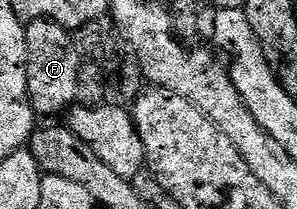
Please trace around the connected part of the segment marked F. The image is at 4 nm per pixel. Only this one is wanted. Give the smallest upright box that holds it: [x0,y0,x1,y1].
[25,21,83,118]

